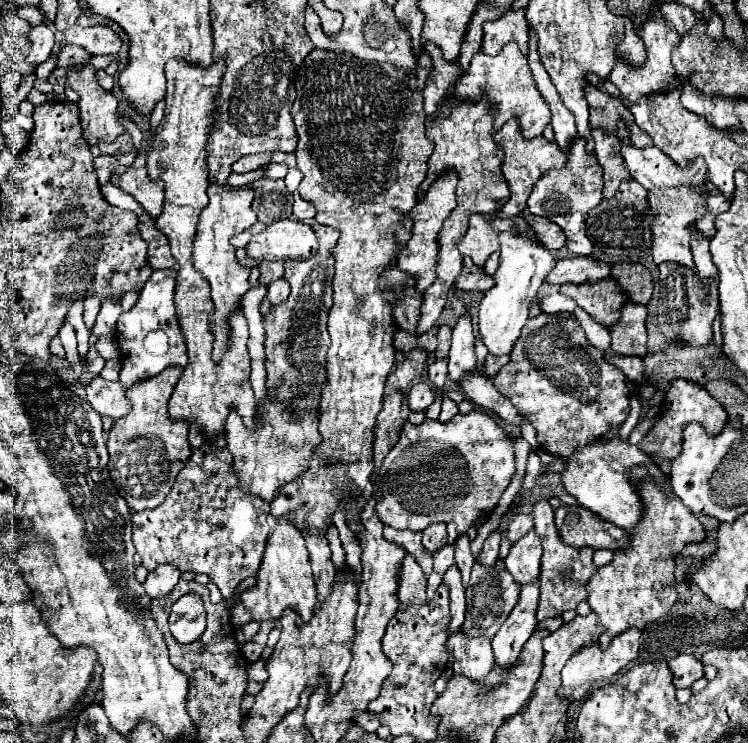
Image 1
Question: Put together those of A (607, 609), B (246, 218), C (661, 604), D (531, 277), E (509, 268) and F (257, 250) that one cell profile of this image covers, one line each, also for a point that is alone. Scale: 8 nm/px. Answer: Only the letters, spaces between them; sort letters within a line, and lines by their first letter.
A C
B
D E
F

